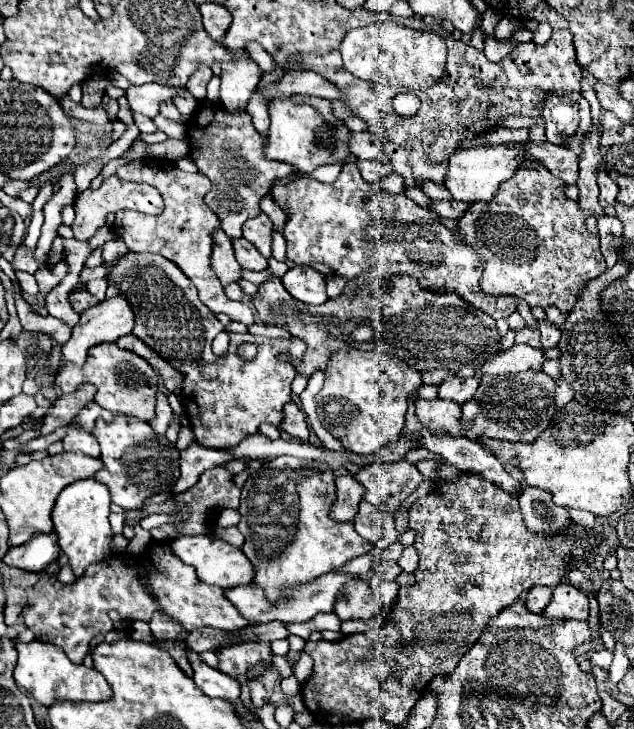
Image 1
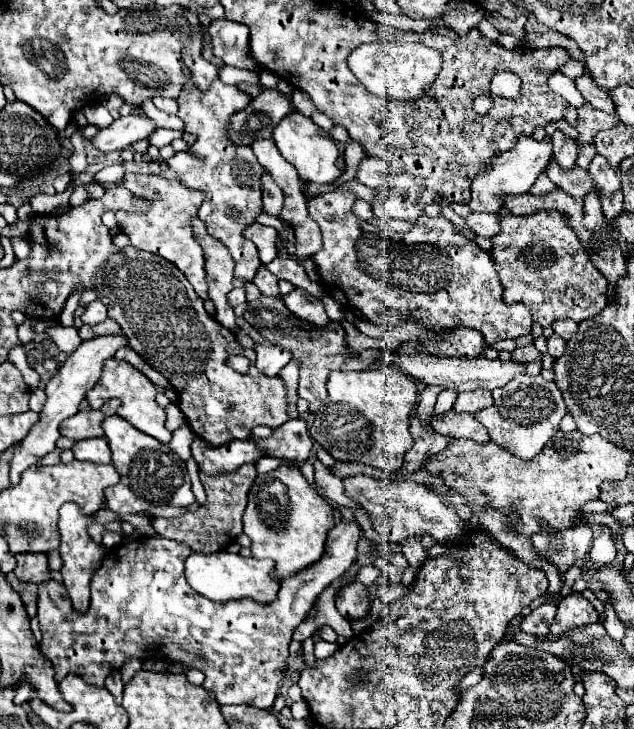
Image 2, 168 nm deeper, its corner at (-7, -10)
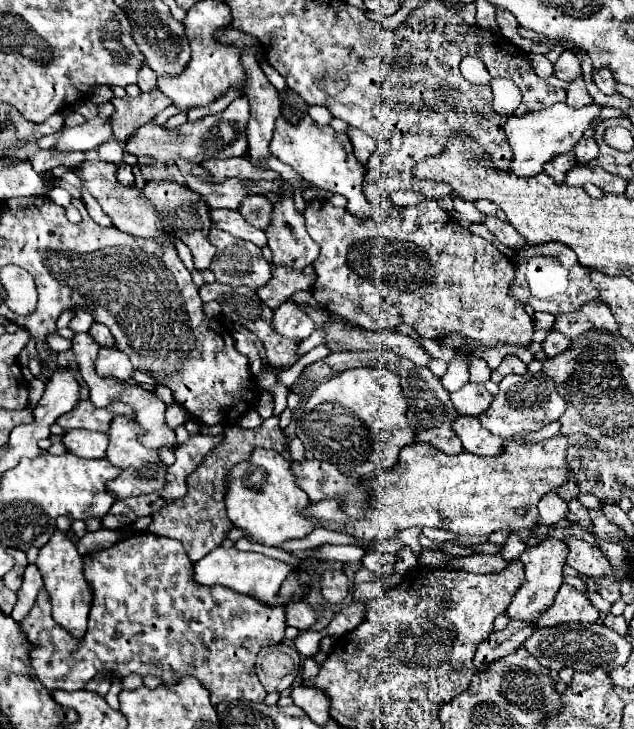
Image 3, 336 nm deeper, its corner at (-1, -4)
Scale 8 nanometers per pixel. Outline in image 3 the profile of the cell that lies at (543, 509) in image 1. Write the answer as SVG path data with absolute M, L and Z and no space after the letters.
M545 538L539 546L527 548L519 560L525 566L525 584L521 584L521 588L517 590L517 594L513 596L513 602L507 608L507 616L511 620L521 620L521 622L535 622L541 614L545 614L555 600L555 594L563 582L563 566L565 566L565 558L567 558L567 546L561 538Z

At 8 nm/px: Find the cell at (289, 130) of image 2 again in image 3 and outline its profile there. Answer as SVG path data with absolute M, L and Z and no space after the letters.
M303 114L299 122L291 124L285 118L277 118L273 138L269 144L269 152L277 156L281 162L289 164L303 180L309 184L341 194L347 198L347 212L351 212L357 218L369 218L375 212L375 206L369 204L369 198L363 192L363 176L365 166L361 166L359 160L353 156L353 146L347 138L347 134L335 132L331 126L321 126L311 120L309 114Z

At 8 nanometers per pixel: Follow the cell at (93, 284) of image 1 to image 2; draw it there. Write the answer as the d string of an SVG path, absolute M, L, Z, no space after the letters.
M101 300L91 302L91 304L87 306L87 310L85 310L85 314L81 316L81 320L83 320L85 324L99 324L99 322L103 322L105 318L107 318L107 308L101 304Z

